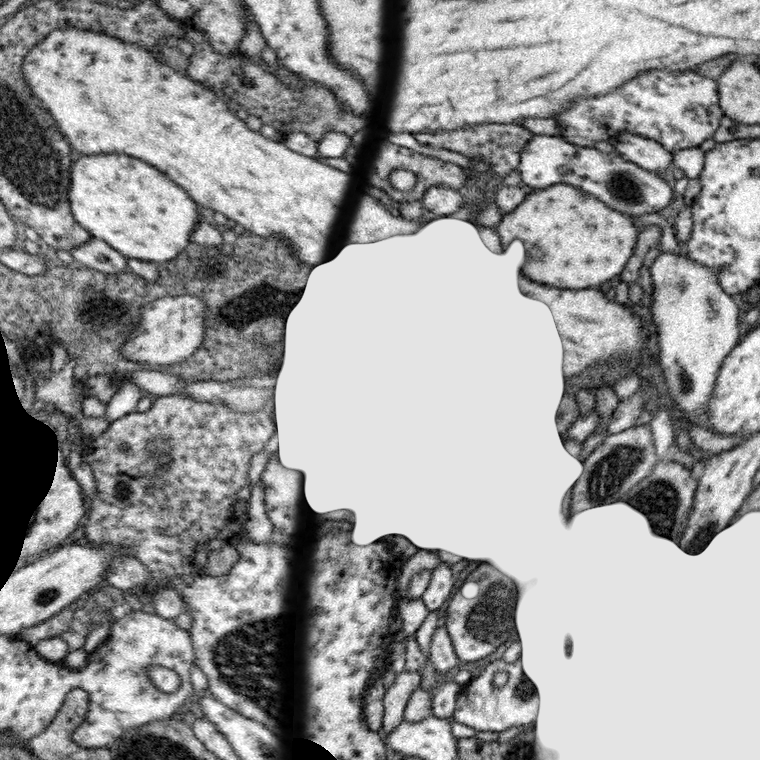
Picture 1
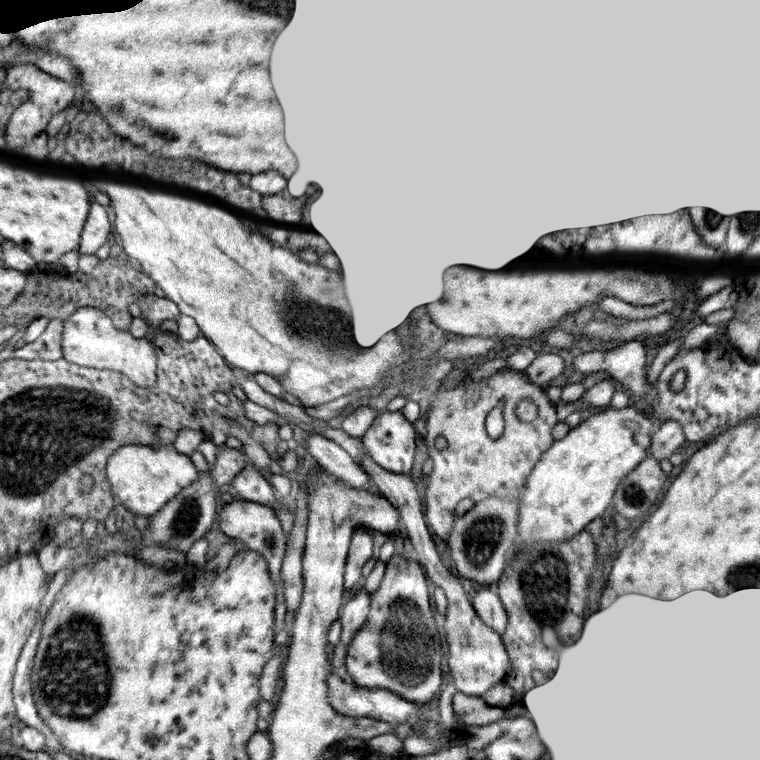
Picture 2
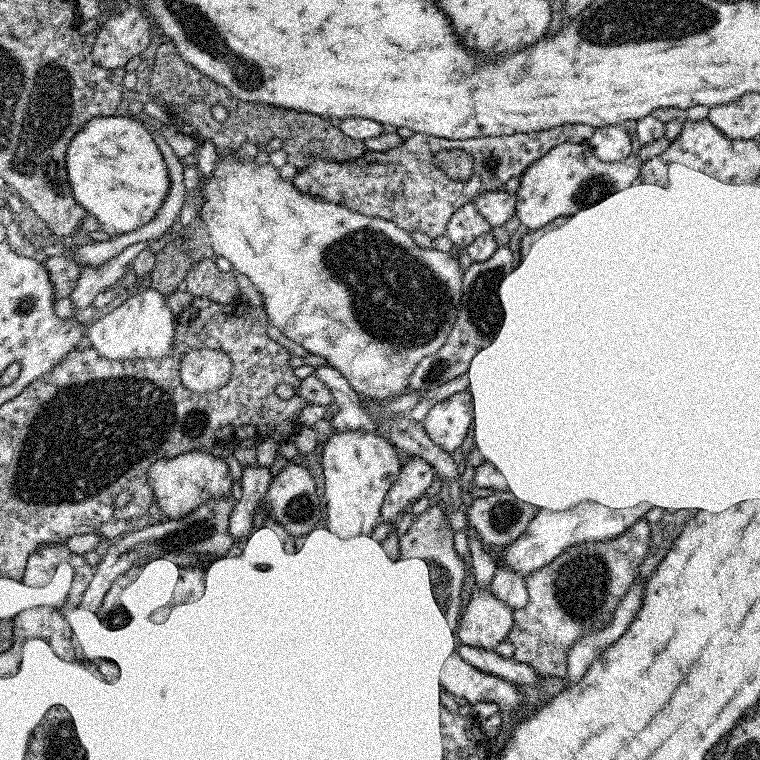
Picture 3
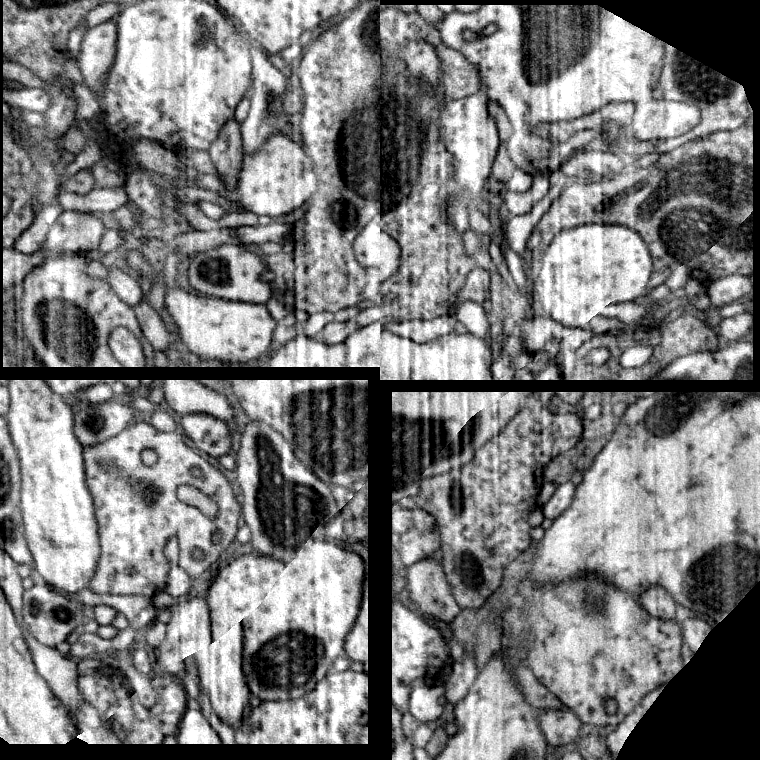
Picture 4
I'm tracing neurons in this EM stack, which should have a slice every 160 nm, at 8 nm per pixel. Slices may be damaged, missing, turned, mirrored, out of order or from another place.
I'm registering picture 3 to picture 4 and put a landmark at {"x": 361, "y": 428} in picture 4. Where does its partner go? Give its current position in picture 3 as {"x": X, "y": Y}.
{"x": 388, "y": 291}

